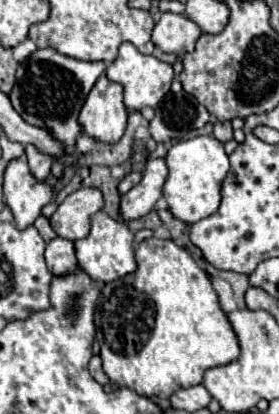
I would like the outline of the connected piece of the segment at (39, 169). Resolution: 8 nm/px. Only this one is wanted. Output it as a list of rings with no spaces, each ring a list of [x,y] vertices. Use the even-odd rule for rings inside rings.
[[[27,147],[27,161],[29,161],[29,167],[33,169],[33,175],[43,181],[49,173],[51,173],[51,165],[57,161],[53,155],[43,155],[41,151],[37,151],[35,147]]]

